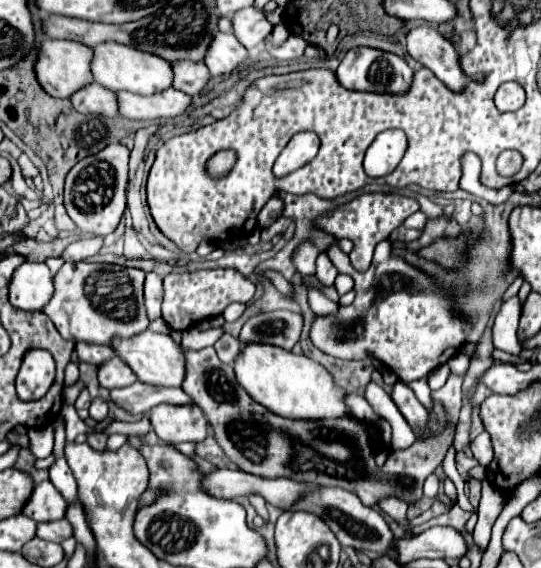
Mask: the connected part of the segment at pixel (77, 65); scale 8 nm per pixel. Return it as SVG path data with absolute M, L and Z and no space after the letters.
M48 39L42 43L38 63L36 63L36 77L44 91L52 97L72 97L82 87L90 85L94 81L90 63L94 59L94 51L78 41L60 41L60 39Z

